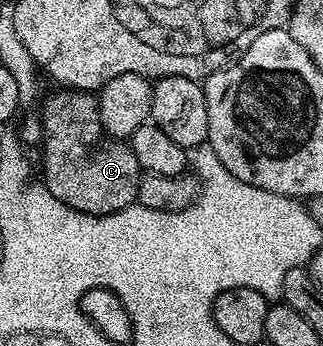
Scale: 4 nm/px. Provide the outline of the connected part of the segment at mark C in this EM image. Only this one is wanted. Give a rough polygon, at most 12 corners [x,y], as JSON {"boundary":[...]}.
{"boundary":[[96,93],[39,115],[43,184],[84,214],[137,202],[142,169]]}

